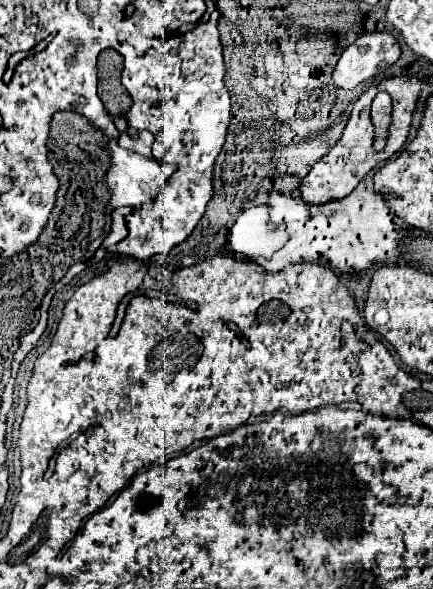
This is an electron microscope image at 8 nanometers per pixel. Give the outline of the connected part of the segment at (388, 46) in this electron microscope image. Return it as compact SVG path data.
M388 32L362 34L354 44L350 44L342 52L334 68L338 76L334 78L332 72L332 80L338 88L352 90L364 80L388 70L398 58L400 58L400 46L394 36L390 36Z

